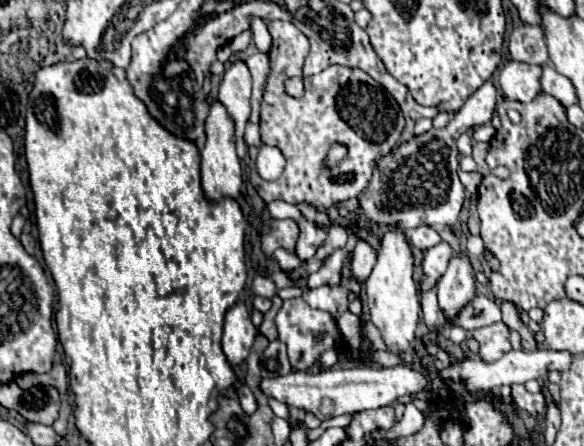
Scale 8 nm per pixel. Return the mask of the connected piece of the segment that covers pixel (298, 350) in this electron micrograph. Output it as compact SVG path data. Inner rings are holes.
M293 298L293 300L283 300L281 310L275 316L275 326L279 330L279 340L287 346L287 354L289 354L289 362L295 370L309 370L315 366L315 362L319 360L321 352L325 352L327 348L333 346L333 338L339 332L335 320L331 318L331 314L323 312L323 310L313 310L309 308L309 304L303 298ZM321 330L325 332L323 340L315 340L313 334Z

